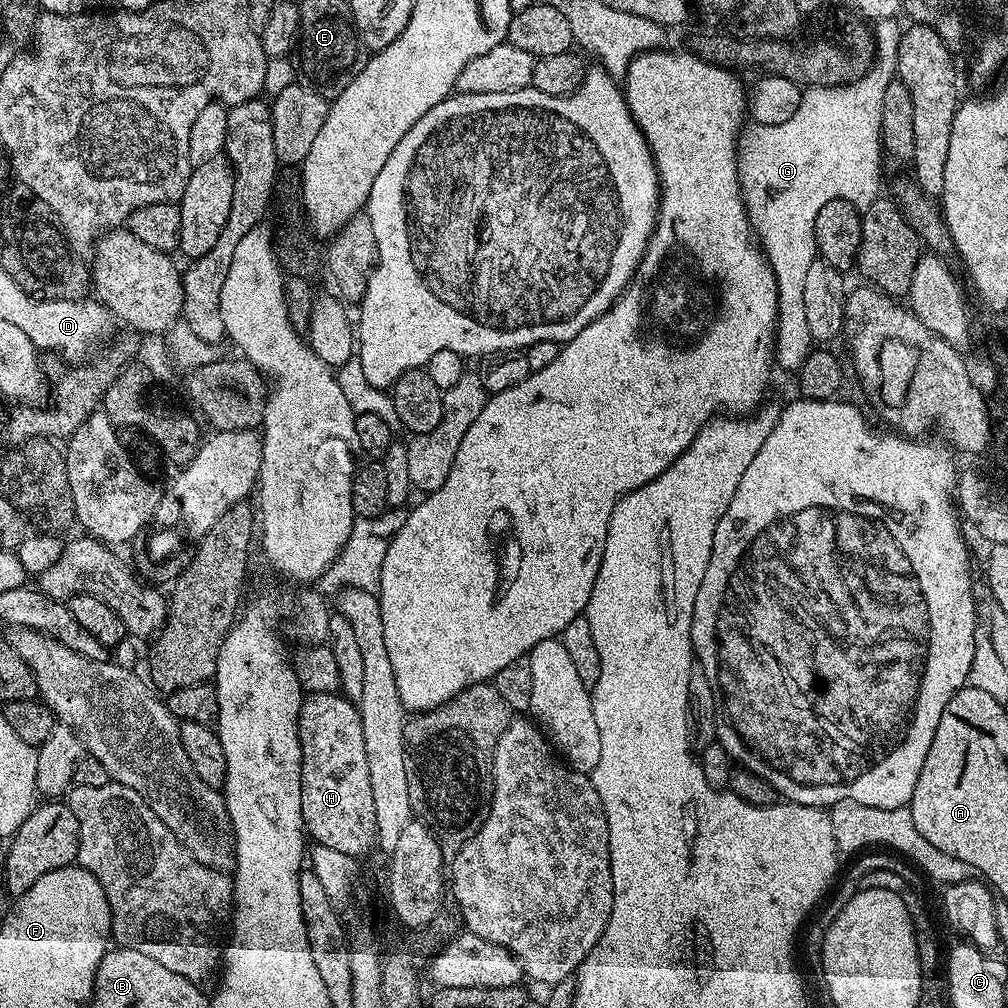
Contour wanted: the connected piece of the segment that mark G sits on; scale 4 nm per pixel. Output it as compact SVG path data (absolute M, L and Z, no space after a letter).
M896 18L875 21L876 58L863 78L833 88L805 87L800 93L798 110L790 118L778 120L774 126L756 122L751 125L753 128L745 127L736 146L744 208L778 286L774 358L779 369L781 366L789 374L799 371L814 346L802 301L810 262L818 259L816 237L812 234L818 210L835 200L845 200L863 210L882 196L882 98L886 98L886 86L897 79L900 22Z

